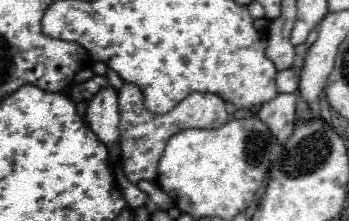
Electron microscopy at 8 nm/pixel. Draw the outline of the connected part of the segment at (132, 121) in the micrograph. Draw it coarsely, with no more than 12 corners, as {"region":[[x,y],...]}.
{"region":[[133,83],[119,91],[119,147],[131,183],[157,181],[171,135],[217,129],[225,101],[191,93],[153,115]]}

